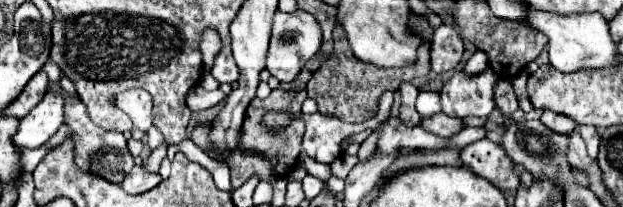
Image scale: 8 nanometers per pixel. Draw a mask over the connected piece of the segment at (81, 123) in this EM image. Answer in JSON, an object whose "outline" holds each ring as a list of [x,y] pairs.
{"outline":[[[54,84],[48,92],[62,94],[62,98],[64,98],[64,124],[70,128],[70,138],[74,142],[74,160],[76,160],[76,166],[82,172],[90,172],[94,176],[106,178],[108,182],[122,184],[122,178],[134,166],[134,158],[132,158],[132,154],[130,154],[130,150],[126,146],[124,134],[118,132],[118,130],[102,130],[100,126],[96,126],[90,120],[90,116],[86,112],[86,106],[82,104],[82,100],[78,96],[74,96],[74,94],[68,94],[58,84]]]}

